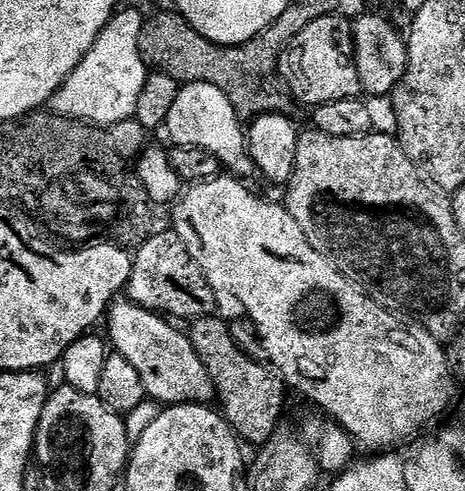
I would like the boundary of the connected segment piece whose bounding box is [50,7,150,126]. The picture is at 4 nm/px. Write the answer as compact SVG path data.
M126 8L117 11L74 74L70 74L70 78L66 78L64 85L52 96L50 108L57 116L97 126L111 126L135 117L138 94L142 94L142 86L150 71L138 46L146 16L136 8Z

